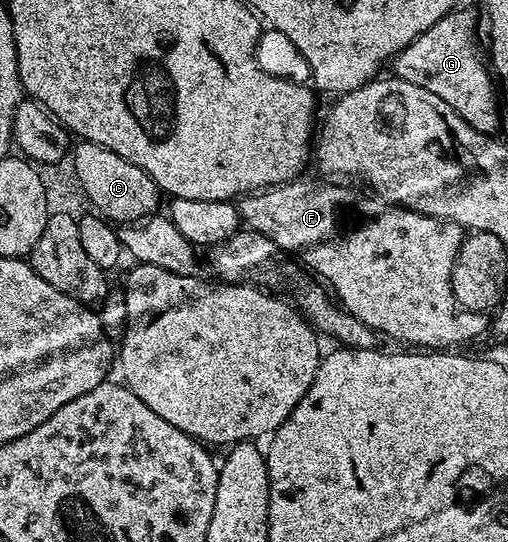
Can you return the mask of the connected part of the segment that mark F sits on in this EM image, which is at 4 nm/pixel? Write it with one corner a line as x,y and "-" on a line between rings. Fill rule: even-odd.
298,178
287,184
278,184
276,188
267,188
260,192
250,192
248,196
240,197
239,211
241,223
248,231
262,232
275,246
279,246
286,254
295,254
296,259
314,277
320,278
331,289
332,295
336,297
342,308
359,318
369,328
375,329
382,337
390,336
398,340
398,345
408,346
413,350
457,350
465,342
477,340
481,335
488,333
491,328
491,320
486,313
465,309
459,304
452,292
452,272
456,266
456,258
460,252
463,241
463,229
455,222
424,216
413,212
410,208
400,208
398,204
387,204
384,200
368,191
360,192
357,188
348,188
348,183
333,182
337,184
304,184
304,179

